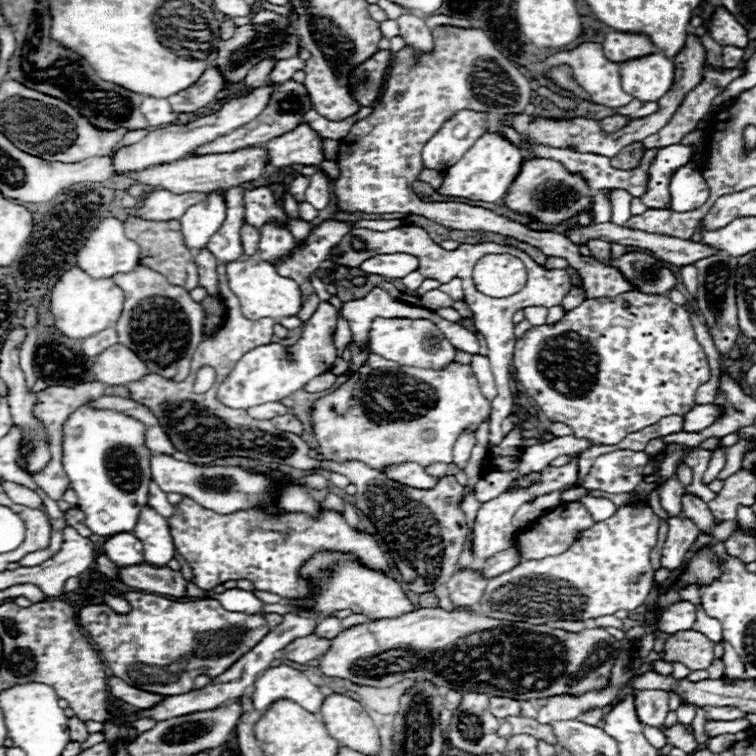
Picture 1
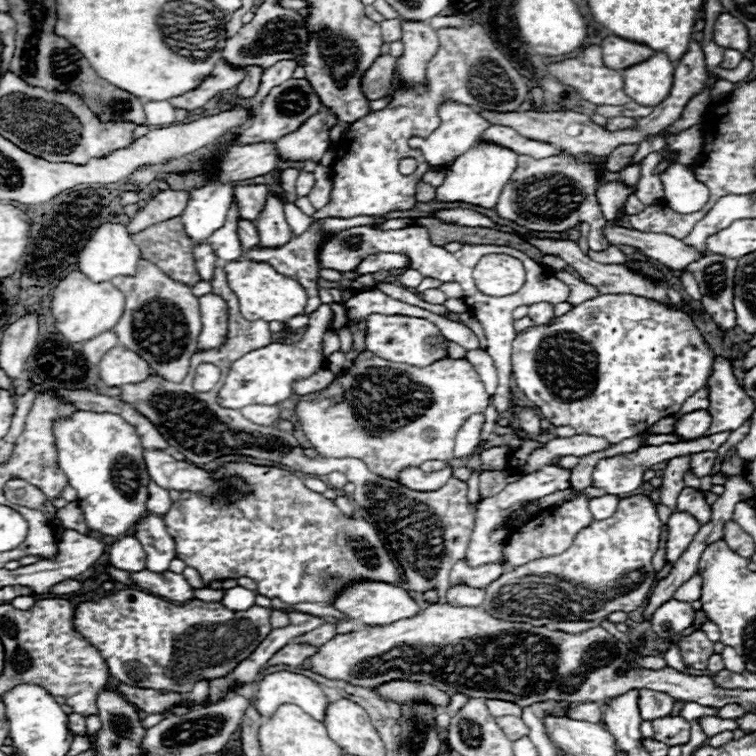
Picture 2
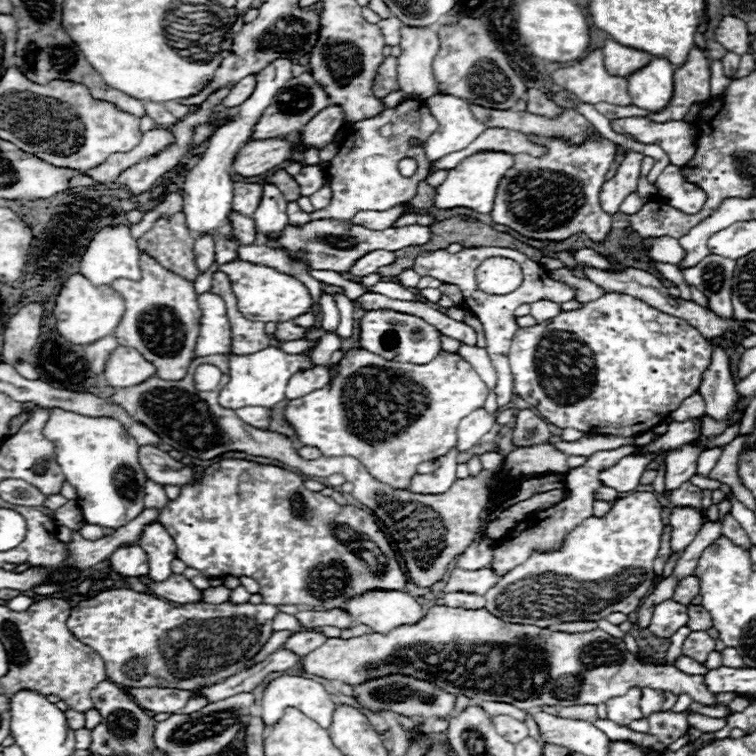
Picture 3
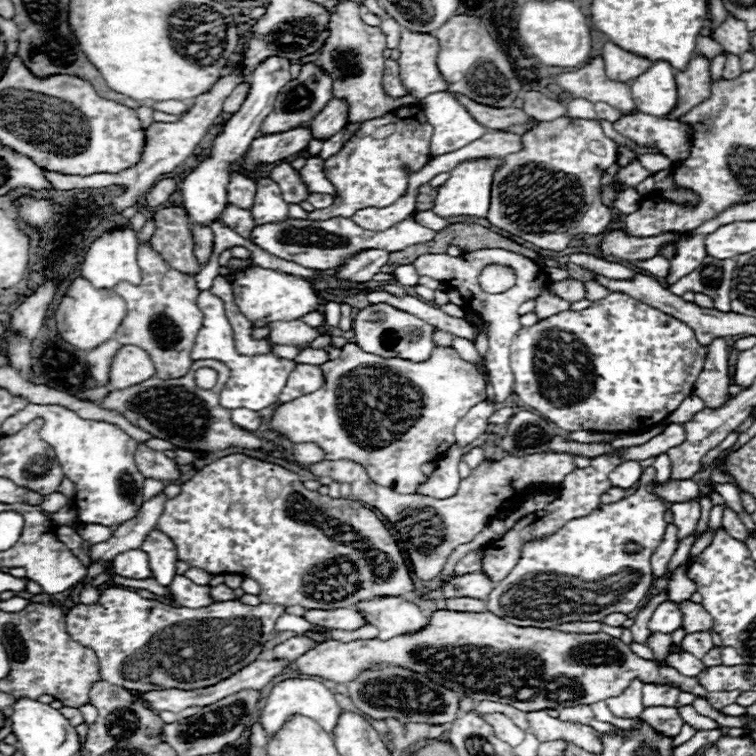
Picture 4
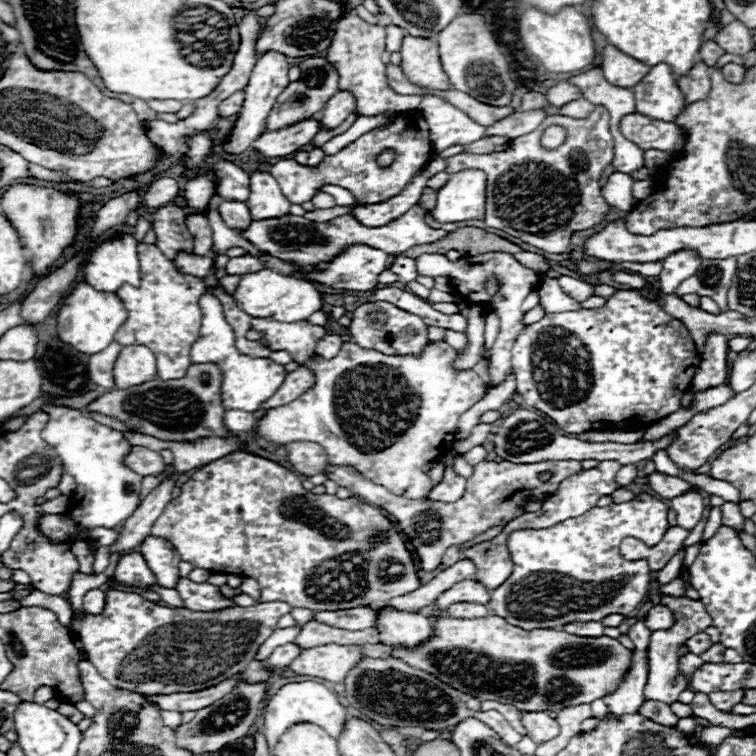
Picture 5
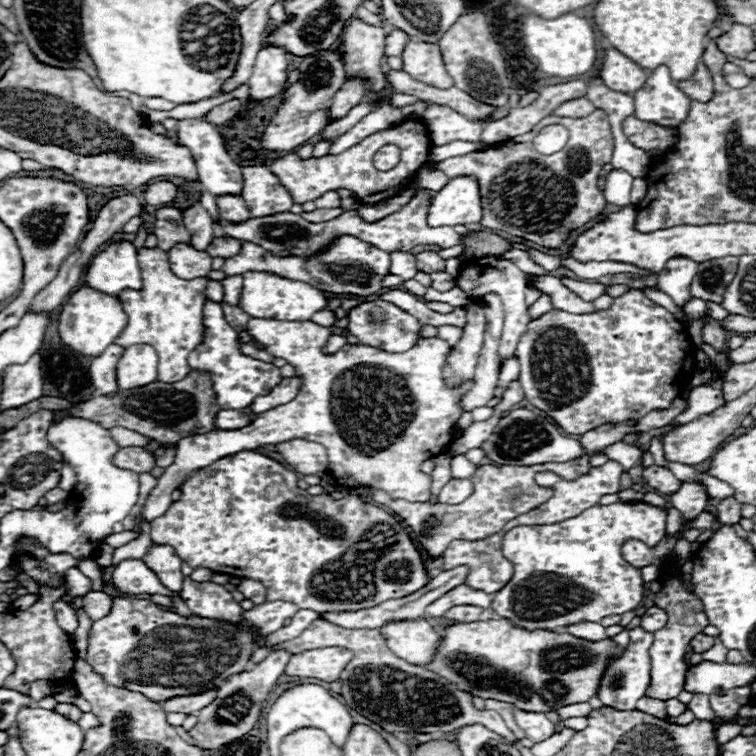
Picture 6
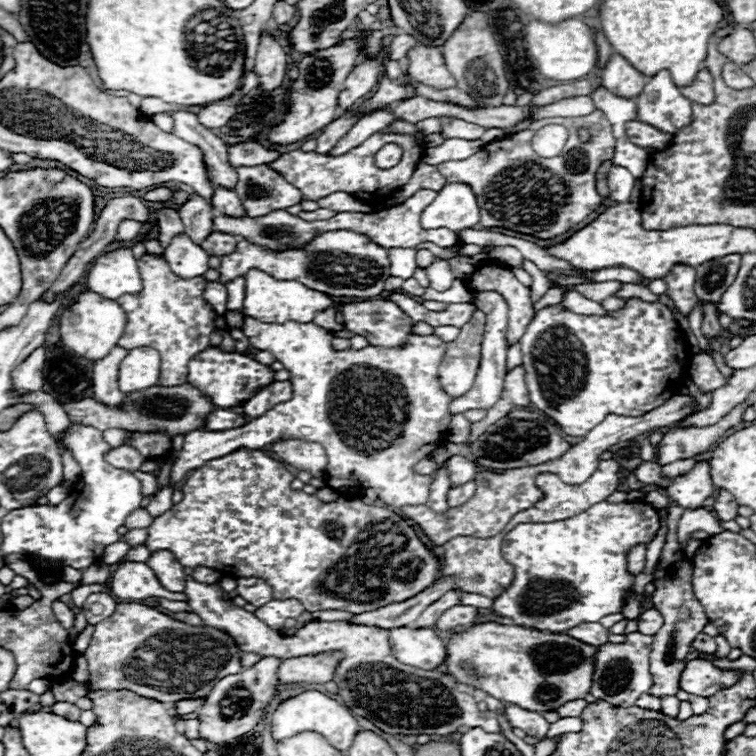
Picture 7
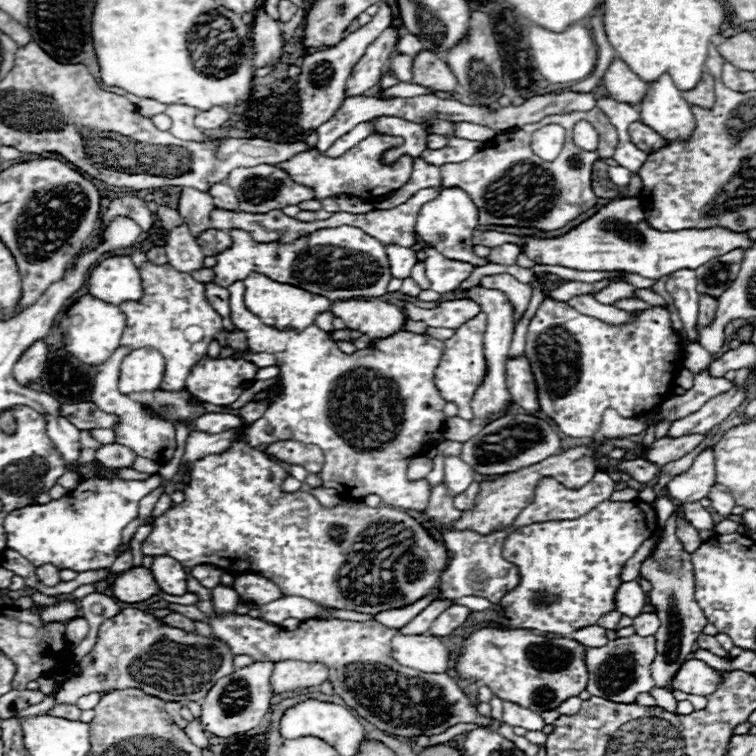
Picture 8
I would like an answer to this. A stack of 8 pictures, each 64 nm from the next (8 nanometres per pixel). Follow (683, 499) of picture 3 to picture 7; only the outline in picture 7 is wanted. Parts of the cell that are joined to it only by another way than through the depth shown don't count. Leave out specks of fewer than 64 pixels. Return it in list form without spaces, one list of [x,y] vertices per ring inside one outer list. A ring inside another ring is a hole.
[[[642,462],[636,468],[636,478],[644,484],[656,484],[660,488],[668,488],[670,484],[670,478],[662,476],[662,466],[656,462]]]

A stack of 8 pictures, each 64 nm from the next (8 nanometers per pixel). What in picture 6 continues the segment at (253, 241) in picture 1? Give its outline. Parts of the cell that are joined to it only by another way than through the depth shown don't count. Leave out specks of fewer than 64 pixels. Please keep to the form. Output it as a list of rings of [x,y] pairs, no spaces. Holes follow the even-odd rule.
[[[220,196],[216,200],[218,204],[218,214],[222,220],[226,222],[244,222],[250,218],[248,214],[248,208],[244,204],[244,200],[240,196]]]

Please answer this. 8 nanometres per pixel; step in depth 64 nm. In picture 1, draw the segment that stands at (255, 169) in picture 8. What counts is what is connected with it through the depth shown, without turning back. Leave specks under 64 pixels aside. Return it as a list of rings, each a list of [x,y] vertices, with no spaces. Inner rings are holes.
[[[262,226],[258,256],[270,264],[284,260],[294,250],[294,238],[290,230],[280,226]]]

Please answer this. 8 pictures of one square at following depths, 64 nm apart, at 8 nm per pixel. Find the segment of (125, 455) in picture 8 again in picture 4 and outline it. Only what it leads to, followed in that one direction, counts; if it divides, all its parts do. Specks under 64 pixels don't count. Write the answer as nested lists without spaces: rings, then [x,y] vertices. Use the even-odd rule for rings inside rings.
[[[146,444],[138,446],[134,462],[136,462],[136,466],[138,466],[138,470],[142,472],[144,478],[170,482],[170,480],[176,480],[176,478],[182,476],[176,460],[170,460],[168,456],[164,456],[164,452],[152,450]]]

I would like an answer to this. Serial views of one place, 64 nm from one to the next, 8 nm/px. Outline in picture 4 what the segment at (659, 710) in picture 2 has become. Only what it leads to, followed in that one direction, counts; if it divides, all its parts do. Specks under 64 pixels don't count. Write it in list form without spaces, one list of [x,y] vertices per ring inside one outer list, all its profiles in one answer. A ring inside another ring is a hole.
[[[644,686],[642,704],[650,706],[676,706],[680,690],[670,690],[670,686]]]

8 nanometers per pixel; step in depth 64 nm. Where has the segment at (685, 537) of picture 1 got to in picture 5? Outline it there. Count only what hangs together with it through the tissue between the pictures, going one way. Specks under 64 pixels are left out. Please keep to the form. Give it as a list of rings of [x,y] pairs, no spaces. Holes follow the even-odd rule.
[[[698,488],[690,490],[690,494],[670,500],[670,508],[676,510],[676,524],[686,530],[692,530],[702,518],[704,496],[700,494]]]

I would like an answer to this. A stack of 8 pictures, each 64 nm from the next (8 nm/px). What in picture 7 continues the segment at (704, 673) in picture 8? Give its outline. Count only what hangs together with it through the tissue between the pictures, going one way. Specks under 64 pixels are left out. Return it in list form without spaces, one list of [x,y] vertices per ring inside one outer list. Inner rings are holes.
[[[690,660],[682,672],[682,690],[696,696],[712,696],[722,688],[730,688],[738,682],[740,670],[722,670],[708,660]]]

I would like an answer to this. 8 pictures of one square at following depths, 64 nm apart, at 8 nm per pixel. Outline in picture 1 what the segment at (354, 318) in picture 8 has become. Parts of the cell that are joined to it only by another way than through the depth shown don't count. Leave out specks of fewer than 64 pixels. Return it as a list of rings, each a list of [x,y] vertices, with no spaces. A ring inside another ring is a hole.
[[[410,318],[374,320],[372,332],[370,332],[370,350],[398,364],[406,364],[414,368],[434,368],[434,370],[444,370],[448,364],[454,362],[454,354],[456,354],[456,348],[438,330],[436,324],[432,324],[430,320],[410,320]]]

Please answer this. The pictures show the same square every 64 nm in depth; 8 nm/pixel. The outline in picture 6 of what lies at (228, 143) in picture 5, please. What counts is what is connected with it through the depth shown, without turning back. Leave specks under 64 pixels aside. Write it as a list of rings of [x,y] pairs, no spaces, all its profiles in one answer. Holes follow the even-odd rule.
[[[264,46],[258,52],[252,76],[250,76],[250,102],[278,96],[286,88],[288,78],[288,54],[276,46]]]

